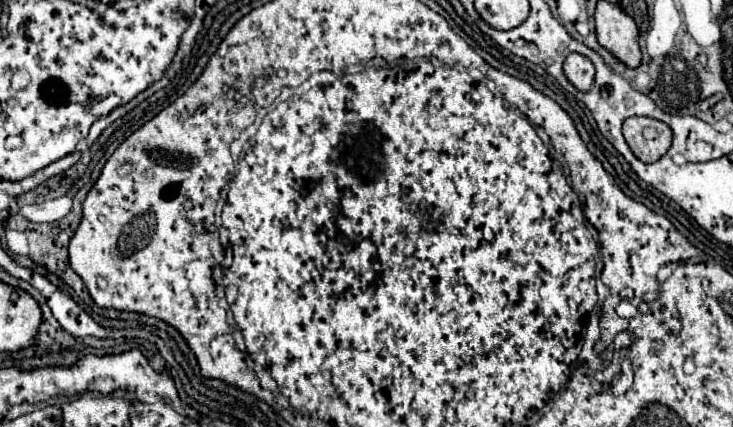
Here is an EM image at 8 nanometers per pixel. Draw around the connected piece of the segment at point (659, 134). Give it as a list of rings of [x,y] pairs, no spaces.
[[[644,116],[626,118],[622,124],[622,132],[634,156],[644,164],[660,160],[668,152],[672,142],[672,130],[666,124]]]

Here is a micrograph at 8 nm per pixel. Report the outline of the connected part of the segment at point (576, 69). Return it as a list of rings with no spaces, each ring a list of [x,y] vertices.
[[[570,54],[564,60],[564,76],[580,90],[580,92],[588,92],[592,82],[594,82],[594,64],[580,56],[580,54]]]

